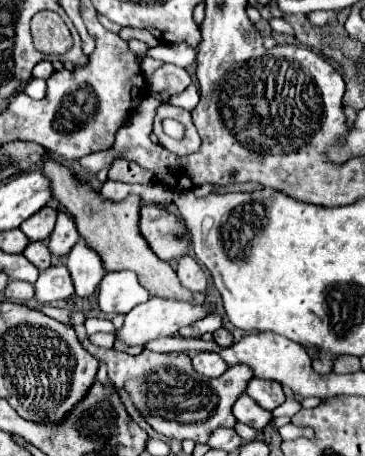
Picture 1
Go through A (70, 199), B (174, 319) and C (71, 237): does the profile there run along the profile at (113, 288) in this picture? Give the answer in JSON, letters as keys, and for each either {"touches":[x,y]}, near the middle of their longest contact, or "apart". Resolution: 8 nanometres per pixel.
{"A":{"touches":[136,277]},"B":{"touches":[138,304]},"C":"apart"}

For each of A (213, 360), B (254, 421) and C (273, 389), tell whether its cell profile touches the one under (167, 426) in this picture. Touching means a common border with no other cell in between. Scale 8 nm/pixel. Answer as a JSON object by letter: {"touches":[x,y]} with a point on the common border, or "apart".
{"A":{"touches":[202,374]},"B":{"touches":[232,406]},"C":{"touches":[247,384]}}

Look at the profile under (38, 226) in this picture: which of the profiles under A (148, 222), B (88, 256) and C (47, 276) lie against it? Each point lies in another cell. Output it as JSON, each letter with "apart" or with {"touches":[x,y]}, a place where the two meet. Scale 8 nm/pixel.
{"A":"apart","B":"apart","C":"apart"}

